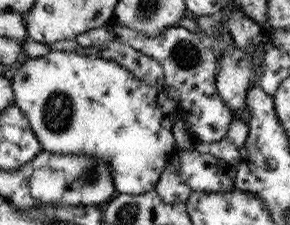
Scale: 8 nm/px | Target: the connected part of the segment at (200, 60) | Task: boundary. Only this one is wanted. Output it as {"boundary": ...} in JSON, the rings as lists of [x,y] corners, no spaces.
{"boundary":[[[111,17],[106,24],[89,29],[84,33],[77,33],[74,38],[78,46],[84,50],[87,47],[102,46],[109,39],[125,43],[141,54],[155,59],[161,65],[163,84],[177,90],[180,107],[184,110],[185,122],[198,142],[206,147],[208,143],[217,142],[226,135],[227,125],[231,121],[231,110],[225,106],[225,102],[219,98],[216,92],[214,82],[218,67],[215,55],[213,55],[211,47],[202,41],[199,35],[175,25],[149,37],[135,32]]]}

